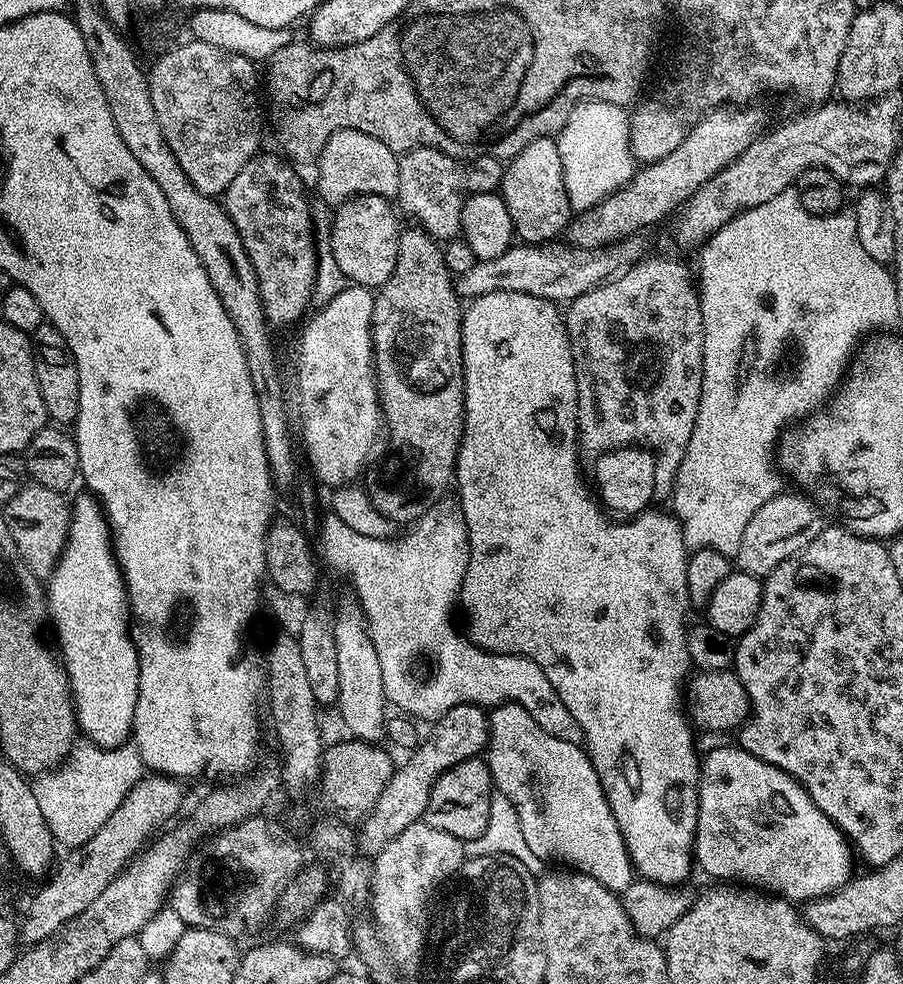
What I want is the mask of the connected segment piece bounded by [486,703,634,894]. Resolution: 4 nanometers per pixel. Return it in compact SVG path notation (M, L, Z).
M497 704L488 712L488 746L486 749L486 763L492 772L493 785L495 785L499 792L506 794L506 798L510 798L510 802L518 814L520 837L526 842L526 846L530 846L530 850L534 850L534 854L539 860L542 862L553 860L553 862L556 863L553 865L563 866L565 869L575 870L582 874L586 874L590 878L602 882L602 886L606 886L611 892L617 894L623 894L623 892L632 885L634 869L632 866L632 859L628 853L628 847L622 838L622 830L618 826L618 822L610 810L610 802L602 790L602 782L594 770L592 760L588 757L587 751L585 751L580 744L571 744L562 738L554 738L554 734L546 734L546 730L542 730L542 726L538 726L538 722L534 722L534 718L530 718L530 714L526 714L526 710L522 710L520 704Z

